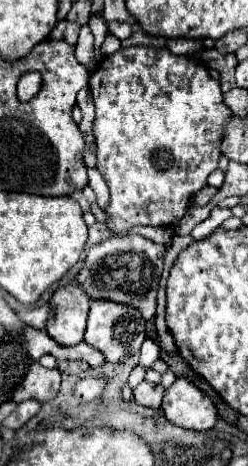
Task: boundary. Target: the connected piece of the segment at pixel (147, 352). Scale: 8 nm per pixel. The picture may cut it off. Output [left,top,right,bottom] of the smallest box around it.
[139,338,158,368]

